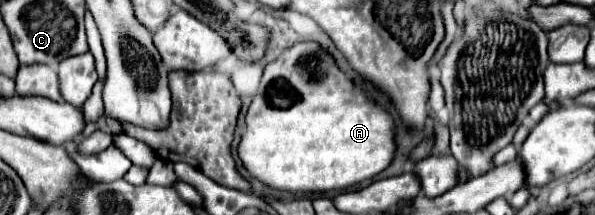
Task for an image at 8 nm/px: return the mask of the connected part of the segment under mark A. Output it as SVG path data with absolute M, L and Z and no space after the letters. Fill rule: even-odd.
M298 42L290 48L286 48L276 60L268 62L264 68L264 76L260 80L258 92L248 108L246 114L246 132L242 134L242 142L240 142L240 160L244 162L246 170L256 176L260 182L264 182L270 188L276 190L288 190L288 192L326 192L326 190L344 190L350 188L354 184L360 184L364 180L374 178L376 174L380 174L382 170L386 170L396 154L396 124L394 118L382 110L382 106L378 106L370 96L366 96L362 90L356 90L354 82L336 66L334 58L318 44L318 42Z

